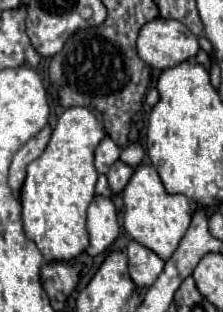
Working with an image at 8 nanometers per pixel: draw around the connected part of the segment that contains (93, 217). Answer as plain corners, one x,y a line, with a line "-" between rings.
103,196
93,198
87,210
87,232
91,238
91,244
87,248
89,256
97,256
105,252
115,242
119,234
119,224
111,198
103,198

